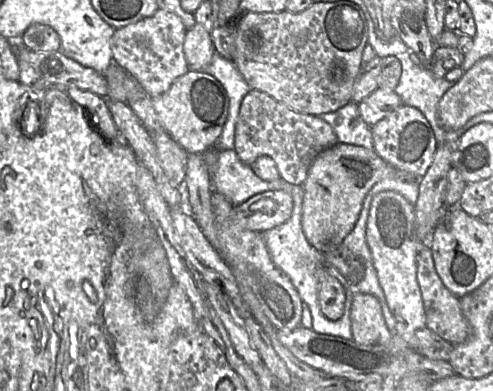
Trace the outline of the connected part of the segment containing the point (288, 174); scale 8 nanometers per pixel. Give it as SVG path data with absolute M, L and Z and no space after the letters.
M250 90L242 100L235 127L234 151L251 166L259 156L273 159L282 179L303 185L316 157L338 143L333 128L319 116L293 111L259 90Z

